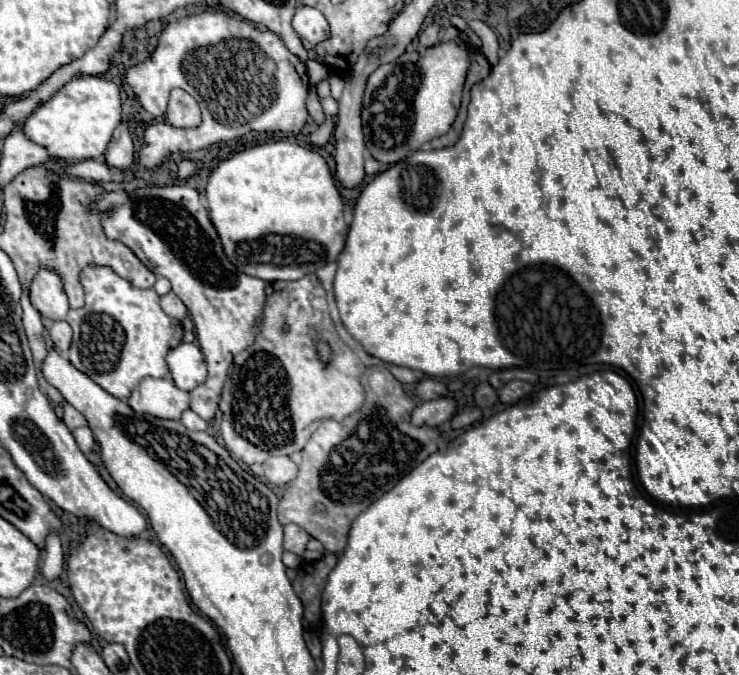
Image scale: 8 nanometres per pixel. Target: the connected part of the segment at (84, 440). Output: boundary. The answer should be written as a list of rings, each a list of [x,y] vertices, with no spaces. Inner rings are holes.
[[[83,426],[83,428],[73,430],[73,436],[75,436],[75,440],[77,440],[77,444],[79,444],[79,448],[81,448],[83,454],[89,454],[93,450],[95,438],[93,438],[93,432],[91,432],[89,426]]]

